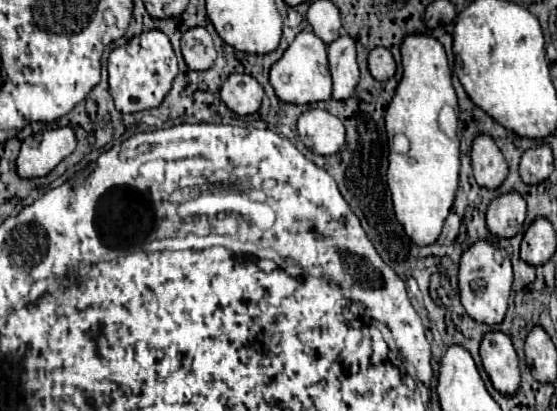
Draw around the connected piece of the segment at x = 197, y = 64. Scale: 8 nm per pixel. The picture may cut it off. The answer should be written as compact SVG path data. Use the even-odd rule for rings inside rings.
M193 27L181 37L181 53L189 69L205 71L215 63L215 47L213 39L205 27Z

